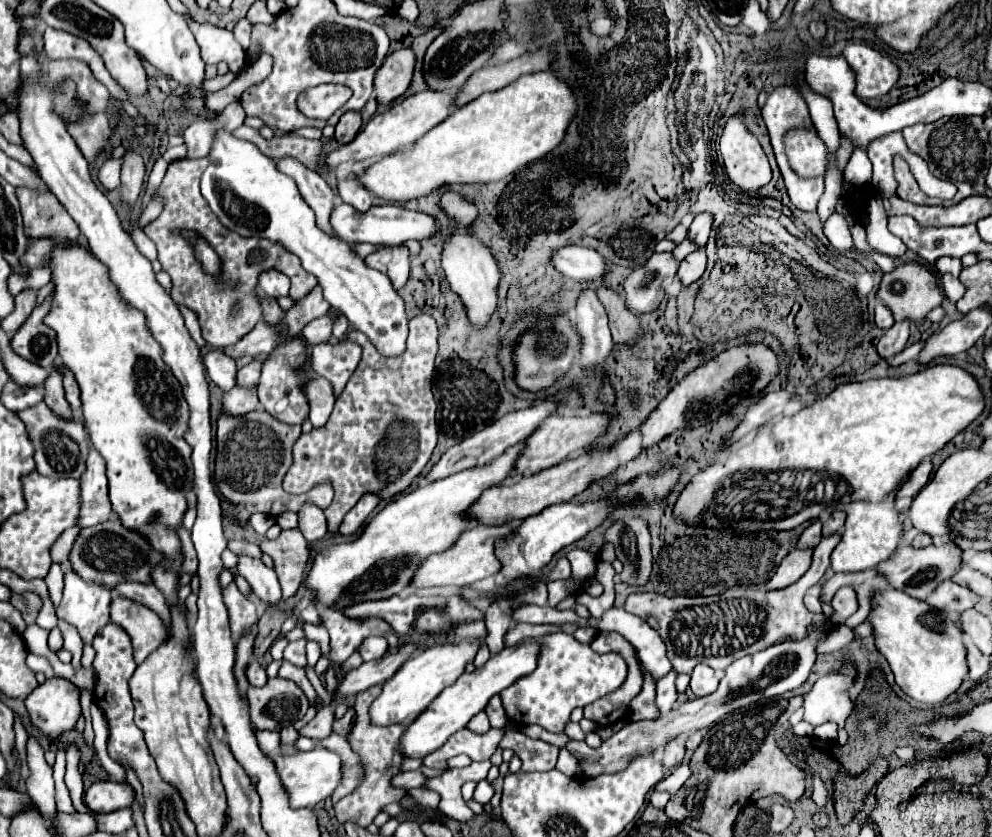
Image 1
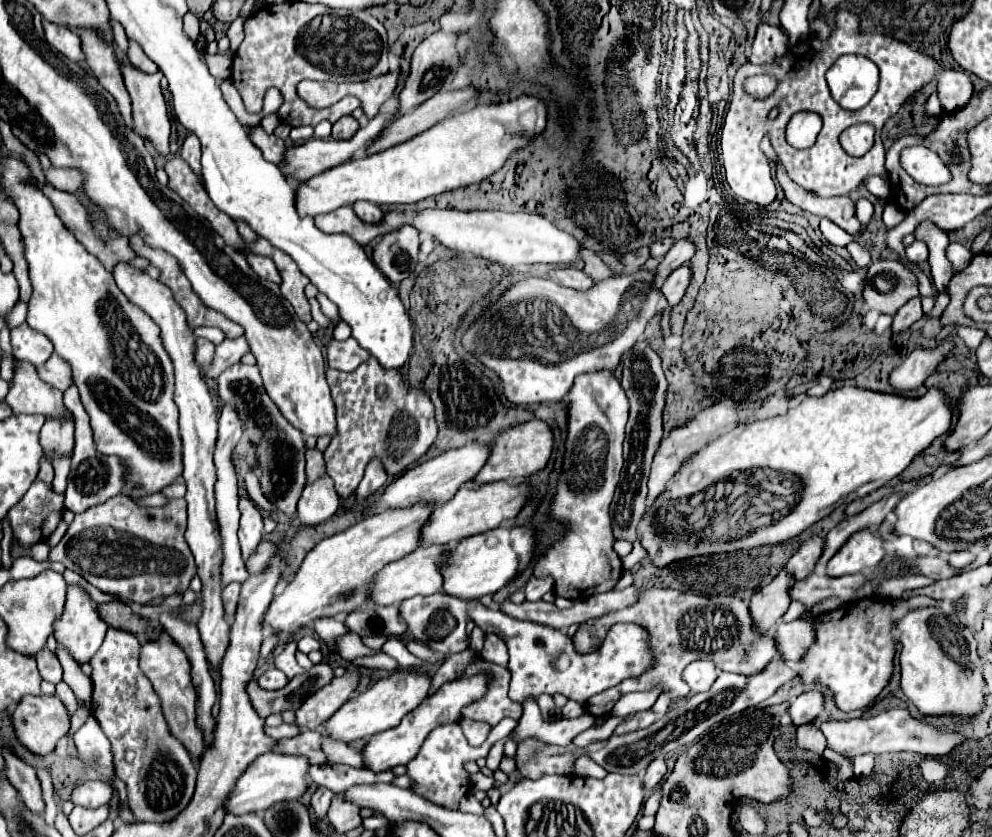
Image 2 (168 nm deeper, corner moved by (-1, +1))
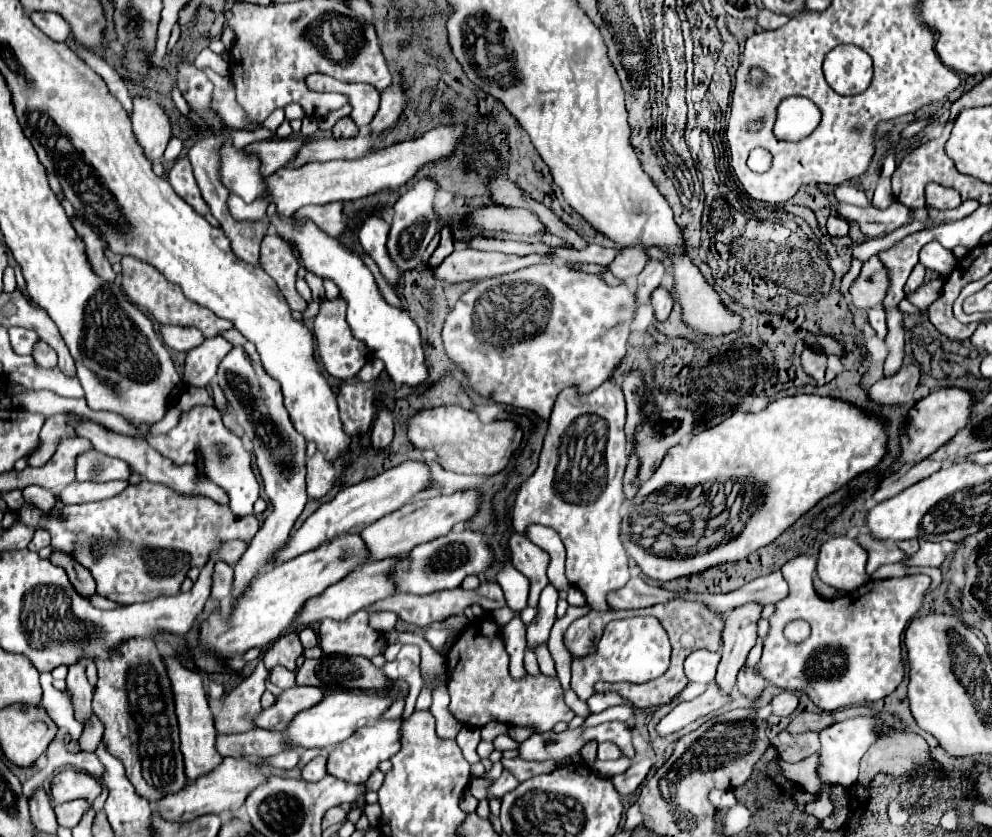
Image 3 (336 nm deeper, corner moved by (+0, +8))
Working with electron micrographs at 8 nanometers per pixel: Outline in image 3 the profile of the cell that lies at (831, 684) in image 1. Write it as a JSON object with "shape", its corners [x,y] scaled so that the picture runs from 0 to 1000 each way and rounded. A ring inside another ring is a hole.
{"shape":[[[787,827],[785,832],[779,834],[777,843],[779,843],[781,855],[797,855],[805,843],[805,834],[799,827]]]}

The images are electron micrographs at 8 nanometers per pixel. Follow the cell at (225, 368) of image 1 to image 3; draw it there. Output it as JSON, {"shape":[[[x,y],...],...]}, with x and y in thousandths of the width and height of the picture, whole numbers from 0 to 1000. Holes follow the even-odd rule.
{"shape":[[[162,389],[162,399],[166,411],[170,411],[170,416],[180,418],[180,421],[191,421],[195,416],[199,416],[201,411],[205,411],[207,401],[203,394],[197,392],[180,392],[180,389]]]}

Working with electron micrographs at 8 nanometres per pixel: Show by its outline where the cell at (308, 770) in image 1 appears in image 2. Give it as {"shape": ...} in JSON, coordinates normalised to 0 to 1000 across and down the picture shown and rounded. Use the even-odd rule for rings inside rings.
{"shape":[[[264,900],[262,904],[258,904],[258,909],[254,909],[254,914],[250,914],[250,919],[238,933],[234,947],[230,947],[230,962],[226,962],[228,971],[264,974],[270,964],[274,964],[280,957],[302,955],[304,947],[308,945],[310,916],[313,916],[313,912],[306,904],[282,902],[282,900]]]}

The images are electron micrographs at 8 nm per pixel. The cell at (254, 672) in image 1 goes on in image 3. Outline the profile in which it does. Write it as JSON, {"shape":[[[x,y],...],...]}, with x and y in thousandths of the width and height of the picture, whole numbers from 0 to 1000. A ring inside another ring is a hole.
{"shape":[[[277,796],[277,798],[271,803],[271,812],[273,812],[277,820],[285,822],[285,824],[297,820],[297,805],[295,805],[293,800],[285,798],[285,796]]]}

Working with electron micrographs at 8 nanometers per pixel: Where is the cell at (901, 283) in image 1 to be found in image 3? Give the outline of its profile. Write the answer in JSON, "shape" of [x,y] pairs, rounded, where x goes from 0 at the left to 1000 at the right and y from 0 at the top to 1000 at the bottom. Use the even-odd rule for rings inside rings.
{"shape":[[[878,306],[874,313],[870,313],[868,327],[856,346],[862,368],[868,368],[868,370],[884,368],[890,361],[896,346],[896,339],[898,339],[896,323],[884,306]]]}

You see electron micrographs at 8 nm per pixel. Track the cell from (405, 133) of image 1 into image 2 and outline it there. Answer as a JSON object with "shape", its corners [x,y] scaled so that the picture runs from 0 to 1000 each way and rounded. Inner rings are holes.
{"shape":[[[377,140],[373,142],[367,152],[361,154],[361,159],[351,166],[351,168],[339,168],[339,166],[313,166],[304,173],[296,173],[290,176],[290,183],[286,183],[286,197],[282,197],[282,204],[288,209],[288,214],[296,214],[296,216],[308,216],[333,200],[339,200],[343,195],[349,195],[353,190],[357,190],[359,185],[367,183],[369,176],[385,159],[385,154],[389,152],[387,140]]]}

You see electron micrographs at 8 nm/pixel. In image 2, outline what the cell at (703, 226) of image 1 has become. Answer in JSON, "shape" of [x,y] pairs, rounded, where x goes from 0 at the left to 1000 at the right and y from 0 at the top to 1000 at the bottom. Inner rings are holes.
{"shape":[[[694,286],[681,288],[675,295],[675,300],[667,307],[665,317],[661,319],[661,333],[671,333],[679,321],[683,321],[685,317],[694,314],[698,305],[700,305],[700,290],[696,290]]]}

